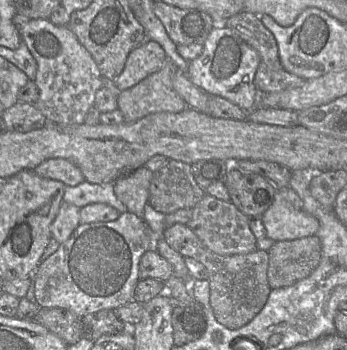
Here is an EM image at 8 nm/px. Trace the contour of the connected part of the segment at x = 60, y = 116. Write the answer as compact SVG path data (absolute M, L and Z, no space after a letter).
M30 19L21 30L21 38L37 62L34 82L39 89L39 99L35 106L47 118L48 123L59 126L84 123L88 110L94 105L97 91L103 87L103 76L91 54L67 26L56 26L49 19Z

